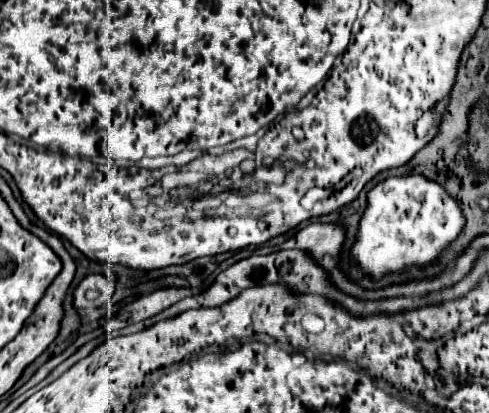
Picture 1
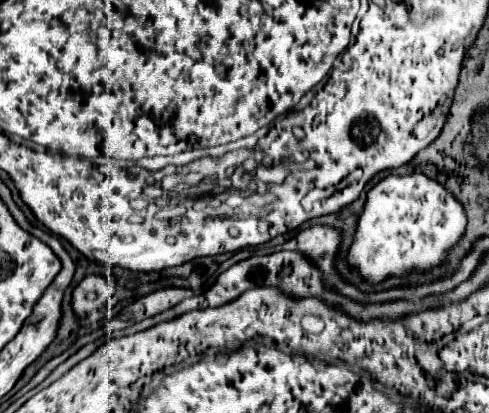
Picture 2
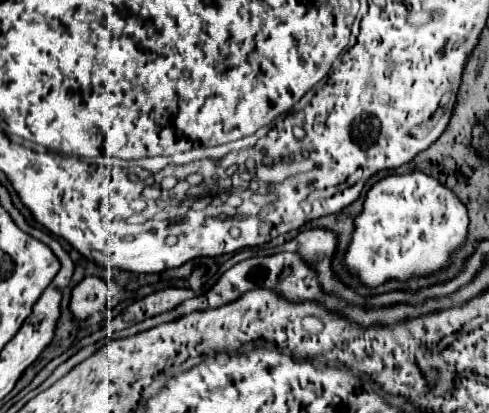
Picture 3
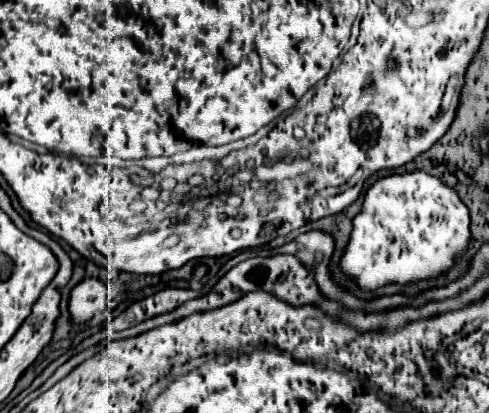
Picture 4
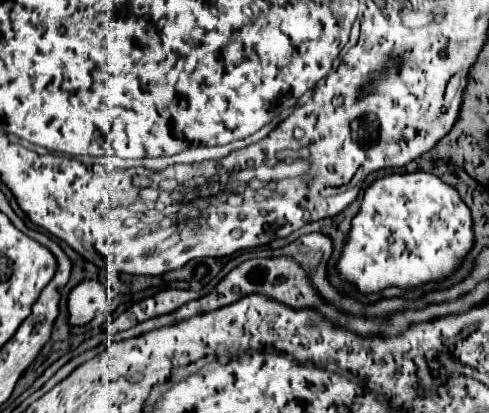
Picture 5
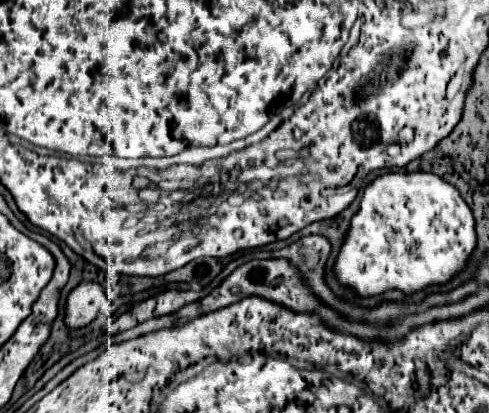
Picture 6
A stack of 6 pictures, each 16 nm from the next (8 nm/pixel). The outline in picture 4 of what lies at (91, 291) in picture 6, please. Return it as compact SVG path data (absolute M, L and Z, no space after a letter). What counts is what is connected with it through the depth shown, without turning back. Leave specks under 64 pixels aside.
M100 278L82 280L70 294L72 322L86 322L94 312L108 302L108 286Z

